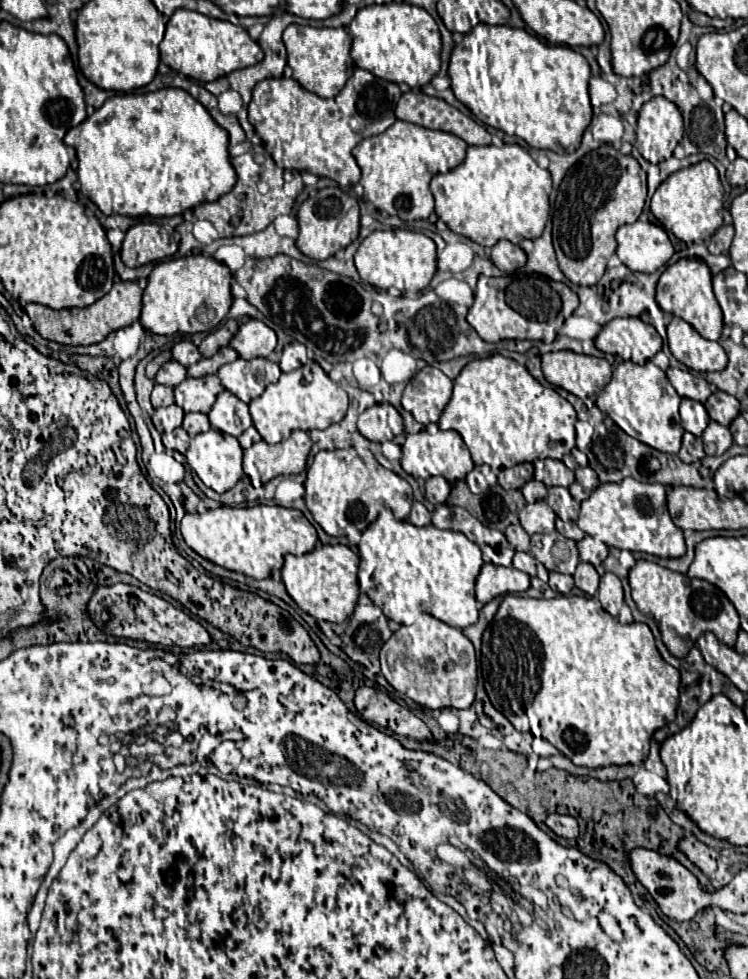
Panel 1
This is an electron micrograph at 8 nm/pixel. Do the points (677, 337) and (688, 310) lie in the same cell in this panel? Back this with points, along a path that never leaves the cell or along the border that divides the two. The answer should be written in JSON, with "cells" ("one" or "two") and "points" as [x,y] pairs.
{"cells":"two","points":[[671,317],[676,316],[684,319],[704,339],[719,341]]}

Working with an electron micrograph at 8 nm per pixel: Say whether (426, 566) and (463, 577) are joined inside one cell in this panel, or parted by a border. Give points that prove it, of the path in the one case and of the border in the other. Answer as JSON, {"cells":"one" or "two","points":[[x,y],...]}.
{"cells":"one","points":[[428,558]]}

